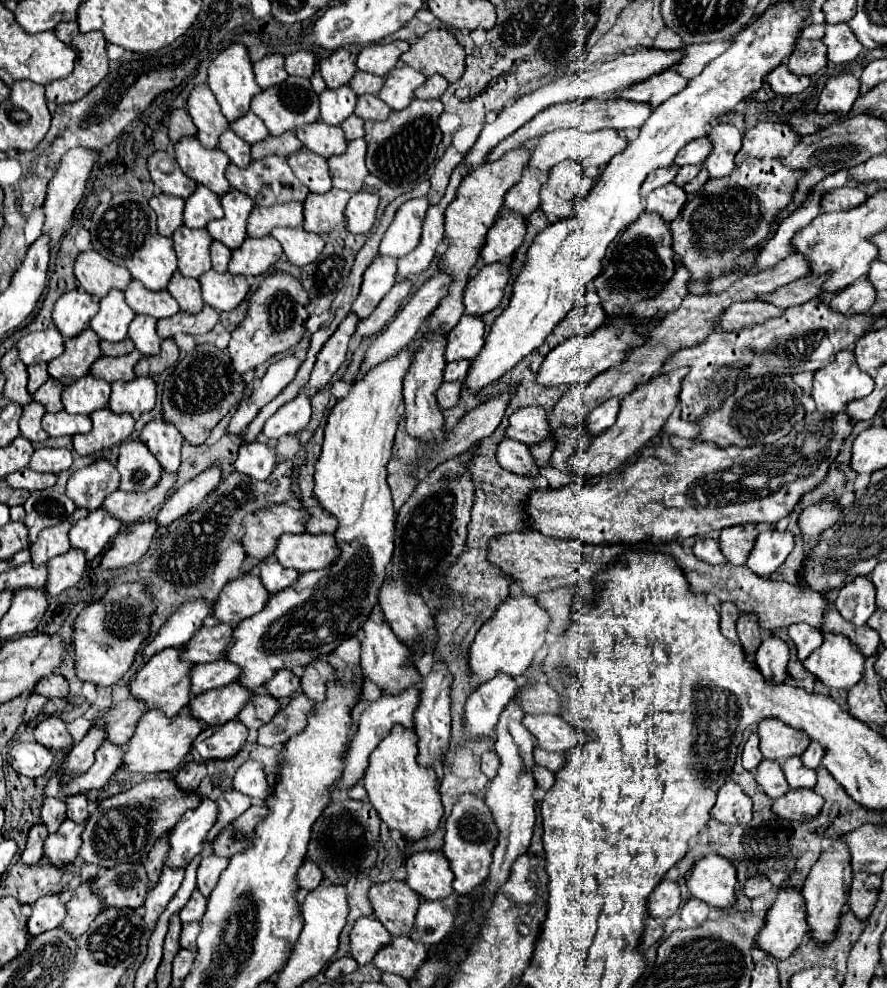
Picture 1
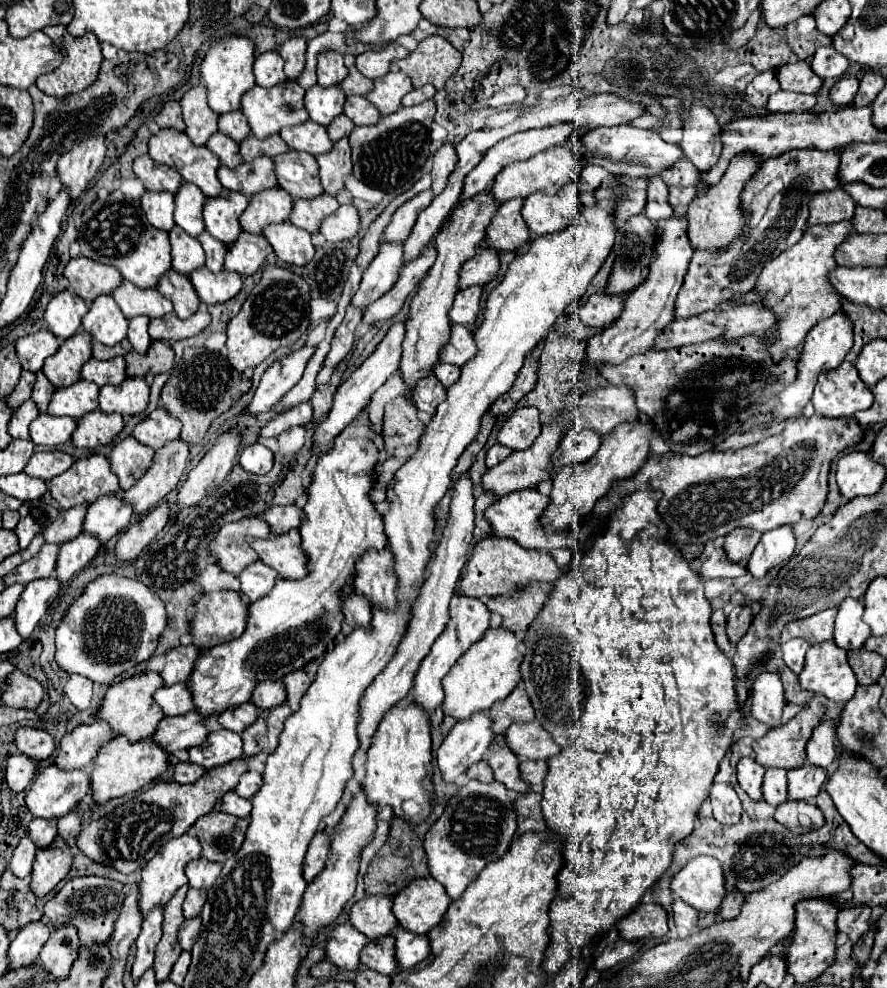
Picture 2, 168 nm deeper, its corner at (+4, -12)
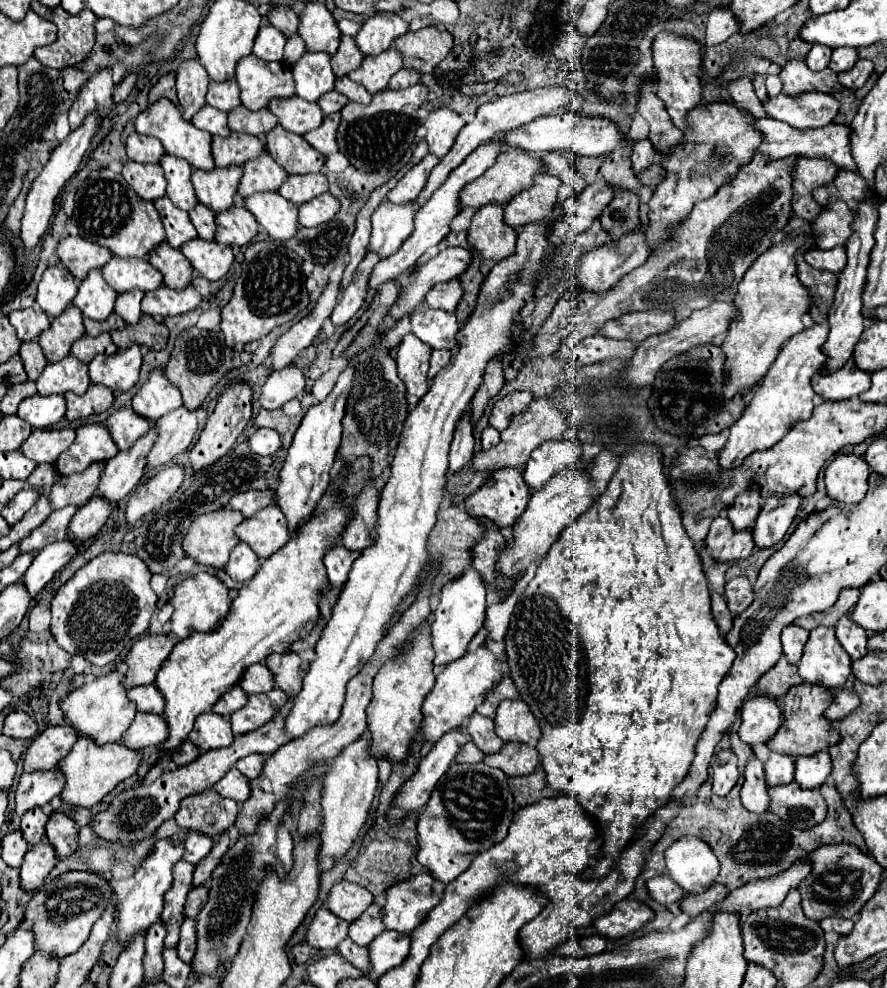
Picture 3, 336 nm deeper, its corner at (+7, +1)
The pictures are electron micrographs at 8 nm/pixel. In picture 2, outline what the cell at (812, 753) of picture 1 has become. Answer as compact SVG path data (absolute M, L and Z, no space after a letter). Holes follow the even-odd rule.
M823 723L813 729L813 735L807 743L807 761L811 765L819 765L829 769L829 765L837 759L837 749L833 741L833 725Z

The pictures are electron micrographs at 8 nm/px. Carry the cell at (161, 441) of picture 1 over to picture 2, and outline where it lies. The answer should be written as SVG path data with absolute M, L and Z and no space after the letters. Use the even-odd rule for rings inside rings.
M159 407L135 427L133 437L151 449L159 449L159 445L167 445L167 441L179 439L179 433L181 433L179 419L171 417L165 409Z

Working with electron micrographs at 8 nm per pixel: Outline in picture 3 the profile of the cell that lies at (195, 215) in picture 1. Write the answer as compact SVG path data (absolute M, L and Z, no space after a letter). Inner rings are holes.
M164 154L160 160L160 166L164 168L164 176L166 176L166 196L182 210L190 212L196 206L196 194L190 182L190 174L192 168L188 162L184 162L184 158L172 156L172 154Z

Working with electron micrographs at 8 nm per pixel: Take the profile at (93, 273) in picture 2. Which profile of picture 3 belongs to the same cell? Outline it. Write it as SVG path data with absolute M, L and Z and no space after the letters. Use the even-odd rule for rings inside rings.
M66 236L58 242L58 256L64 266L78 278L84 280L92 268L102 268L110 258L110 250L80 236Z

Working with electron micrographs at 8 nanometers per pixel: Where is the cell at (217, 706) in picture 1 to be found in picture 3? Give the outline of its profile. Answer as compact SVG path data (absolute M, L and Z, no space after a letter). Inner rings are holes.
M138 714L130 724L128 732L122 736L122 744L134 750L142 750L146 746L162 744L168 738L168 726L162 716L156 714Z

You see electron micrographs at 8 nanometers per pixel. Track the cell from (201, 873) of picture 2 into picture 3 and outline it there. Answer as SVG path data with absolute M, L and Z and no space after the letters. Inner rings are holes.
M188 832L184 838L184 860L190 864L198 864L212 848L212 840L208 836L200 836L200 832Z

